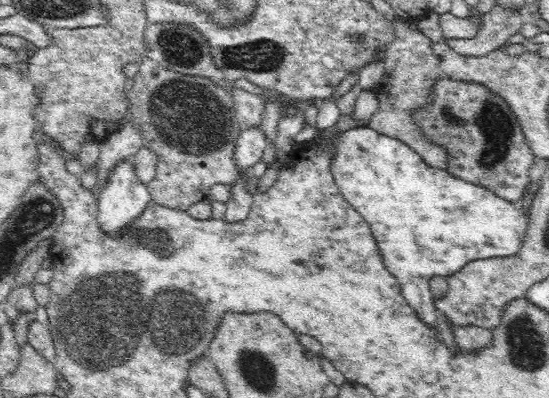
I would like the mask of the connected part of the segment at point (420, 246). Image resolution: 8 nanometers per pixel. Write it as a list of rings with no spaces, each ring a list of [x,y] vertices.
[[[367,127],[357,128],[357,134],[343,133],[341,136],[337,136],[335,140],[335,156],[331,160],[331,170],[339,187],[341,194],[347,203],[355,209],[355,211],[367,222],[369,228],[371,228],[373,237],[377,242],[380,253],[382,254],[383,263],[386,268],[397,278],[402,295],[414,309],[415,315],[418,316],[427,327],[434,328],[439,325],[438,321],[440,314],[436,309],[434,299],[431,297],[430,281],[435,276],[449,277],[455,272],[459,272],[461,268],[467,266],[475,260],[495,259],[495,258],[509,258],[516,254],[520,246],[523,245],[523,241],[527,238],[527,216],[517,210],[513,204],[509,204],[503,197],[496,196],[494,192],[483,187],[483,185],[476,185],[470,181],[461,179],[461,177],[454,177],[446,169],[430,167],[424,158],[417,154],[410,146],[403,143],[401,140],[395,139],[395,137],[387,136],[383,133],[377,134],[375,129]]]

